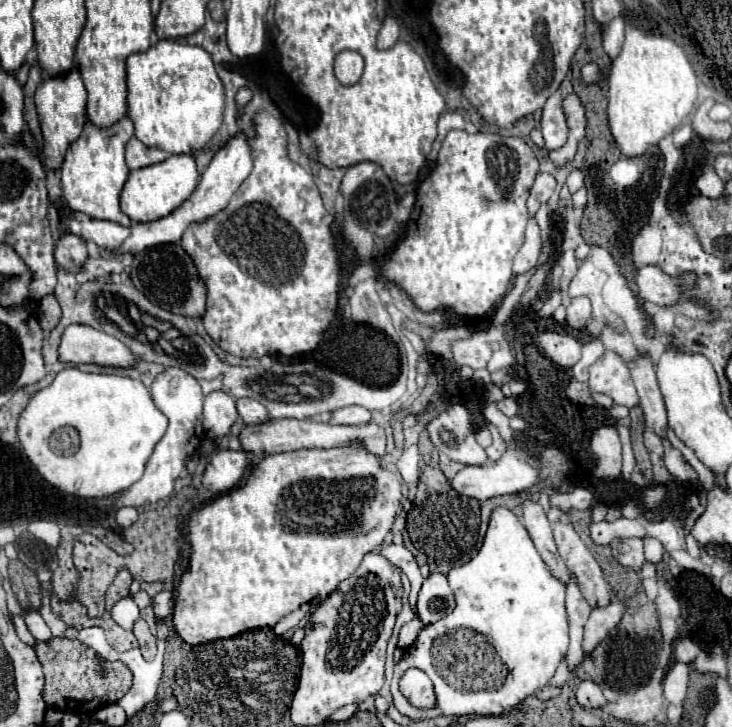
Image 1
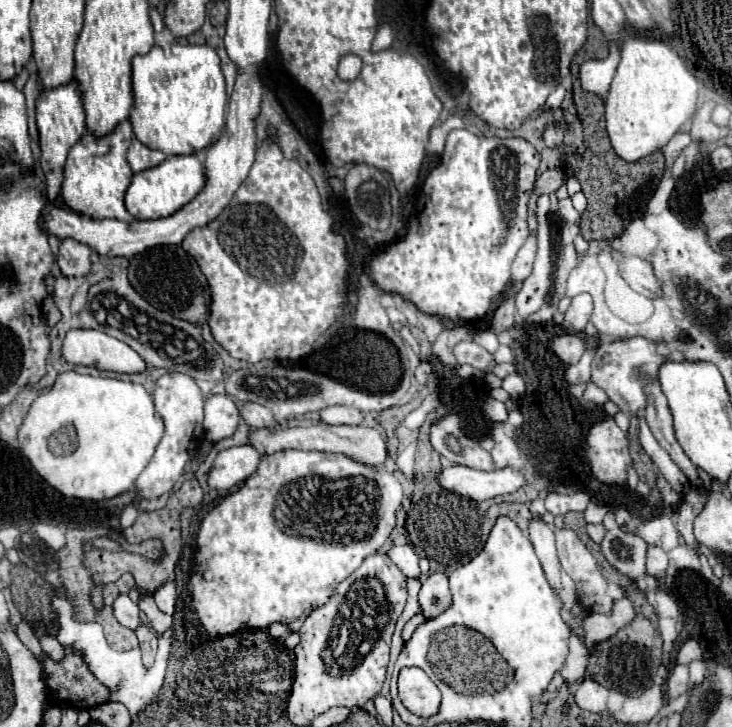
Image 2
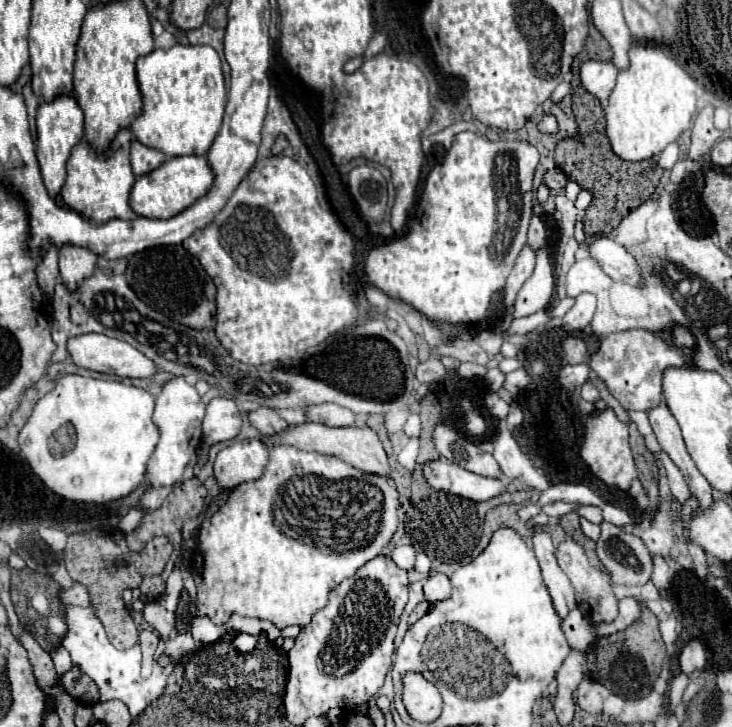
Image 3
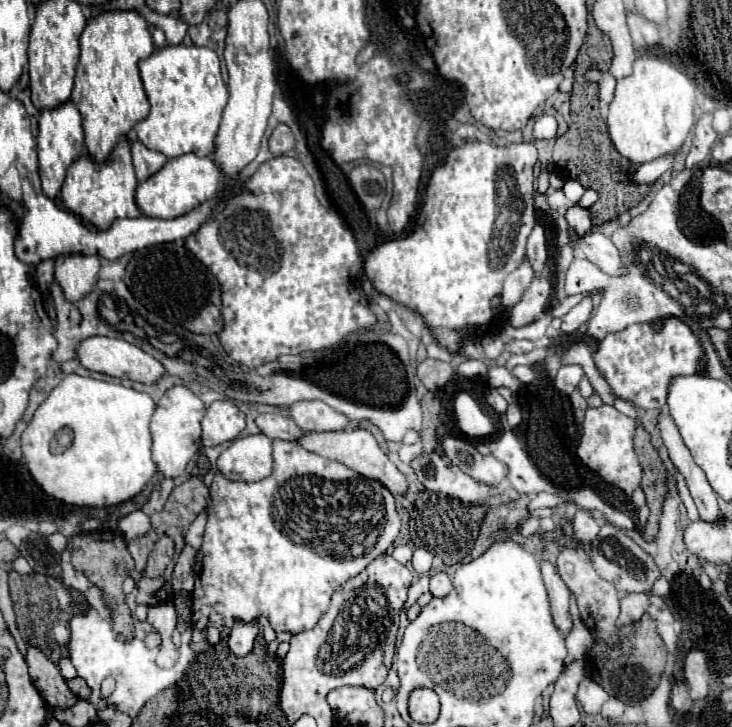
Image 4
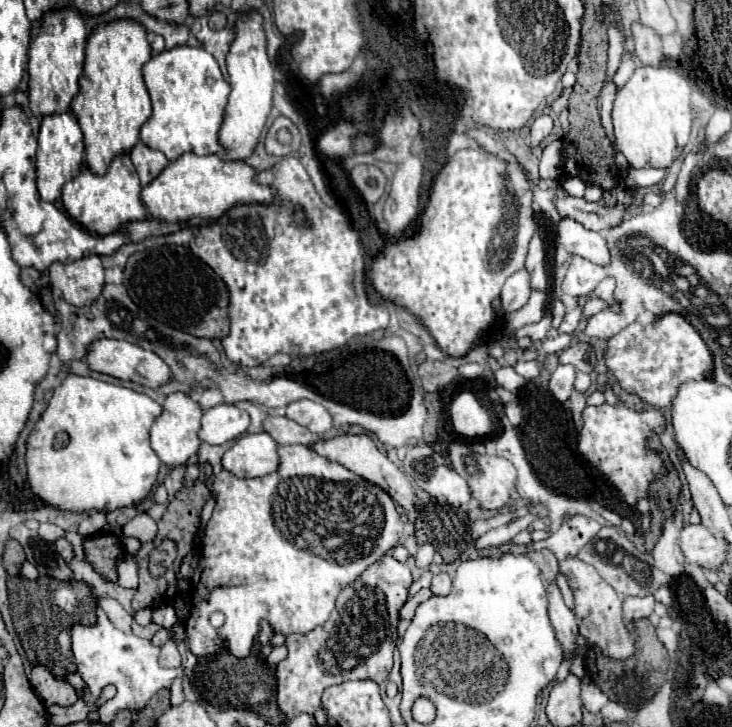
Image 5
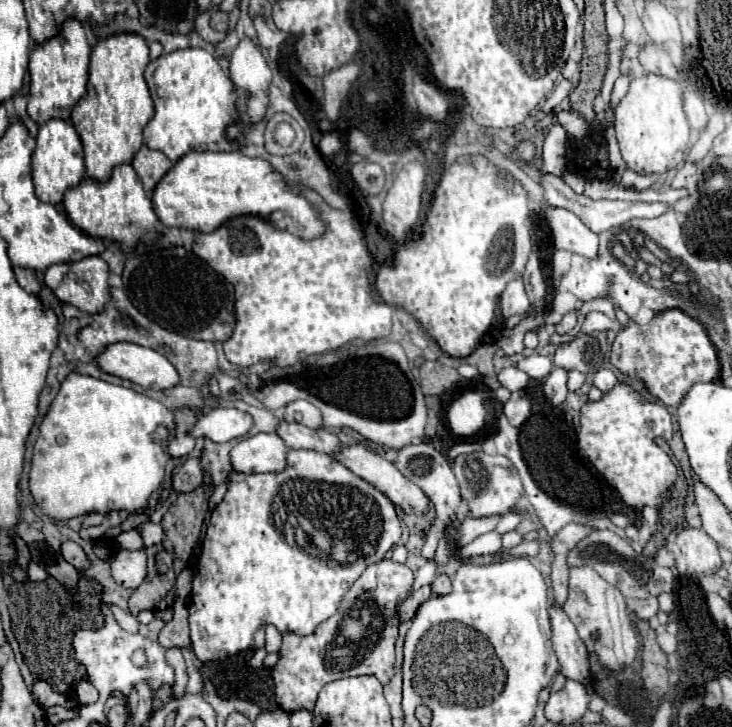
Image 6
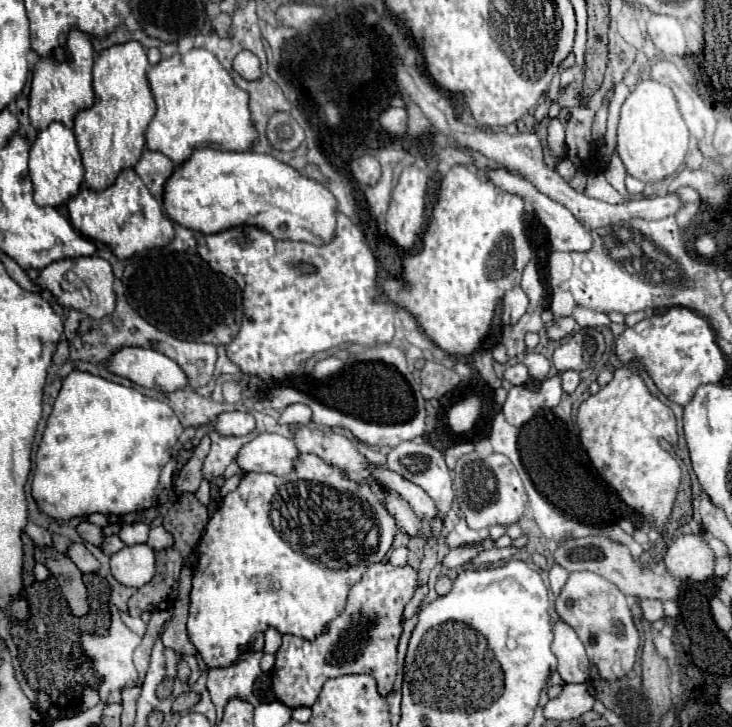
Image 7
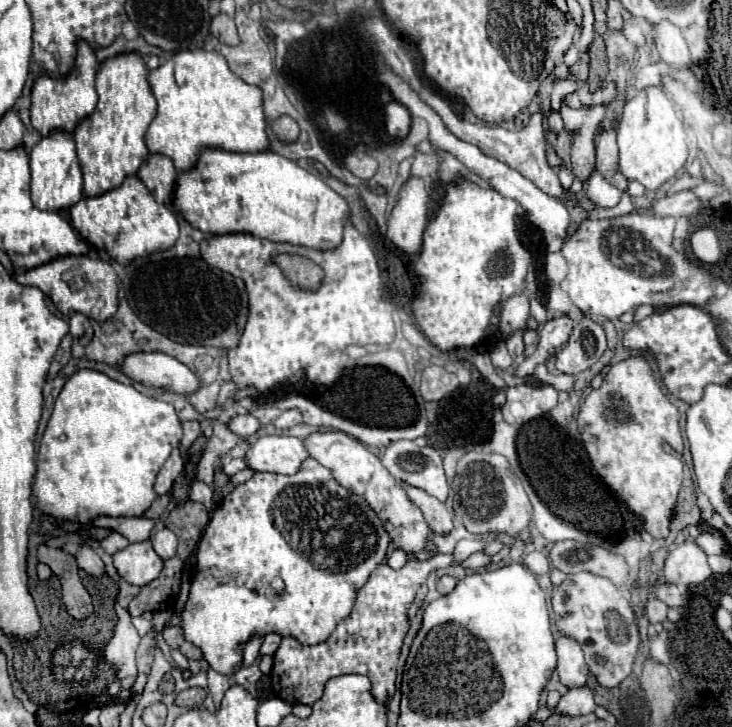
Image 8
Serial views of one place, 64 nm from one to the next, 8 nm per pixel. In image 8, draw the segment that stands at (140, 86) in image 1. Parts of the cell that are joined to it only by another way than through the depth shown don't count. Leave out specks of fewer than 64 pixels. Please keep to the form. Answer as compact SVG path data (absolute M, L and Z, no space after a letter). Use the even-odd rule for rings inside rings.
M192 48L176 52L170 60L148 74L152 94L158 100L158 114L146 130L146 146L150 152L164 154L172 158L176 170L190 170L196 164L200 150L222 148L230 152L260 152L268 146L266 124L262 114L262 92L256 86L244 84L234 76L226 60L218 52L208 52L204 48Z

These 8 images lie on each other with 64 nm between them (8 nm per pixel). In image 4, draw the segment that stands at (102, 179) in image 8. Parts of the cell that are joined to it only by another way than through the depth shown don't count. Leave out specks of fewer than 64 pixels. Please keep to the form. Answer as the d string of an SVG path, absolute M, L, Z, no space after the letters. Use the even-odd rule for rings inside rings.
M136 10L102 12L86 22L80 36L80 62L76 66L72 102L82 114L88 154L94 154L98 162L110 154L122 134L128 134L148 114L150 106L138 74L138 60L148 58L152 52L150 26Z

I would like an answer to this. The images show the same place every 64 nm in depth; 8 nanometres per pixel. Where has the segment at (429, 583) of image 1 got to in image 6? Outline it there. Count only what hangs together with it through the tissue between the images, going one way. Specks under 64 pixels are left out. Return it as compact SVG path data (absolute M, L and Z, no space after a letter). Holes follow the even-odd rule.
M438 574L436 580L432 582L432 592L438 594L438 596L444 596L444 594L448 594L450 590L452 590L452 582L450 582L450 578L448 578L446 574Z

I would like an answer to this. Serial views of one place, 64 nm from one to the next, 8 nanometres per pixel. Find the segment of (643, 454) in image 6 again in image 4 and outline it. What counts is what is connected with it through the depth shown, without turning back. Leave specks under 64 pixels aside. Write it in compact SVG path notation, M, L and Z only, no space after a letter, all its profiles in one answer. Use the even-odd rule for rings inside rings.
M614 406L588 408L586 420L584 420L584 434L581 435L576 451L588 468L592 468L608 484L626 492L626 496L630 496L640 486L640 478L642 478L642 468L638 464L638 458L632 446L634 428L636 428L636 422L620 414Z

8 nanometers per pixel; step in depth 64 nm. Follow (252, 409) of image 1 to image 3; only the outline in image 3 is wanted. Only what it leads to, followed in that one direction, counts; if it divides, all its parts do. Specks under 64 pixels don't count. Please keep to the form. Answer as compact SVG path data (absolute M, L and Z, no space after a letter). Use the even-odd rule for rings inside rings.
M264 406L248 412L248 420L250 420L250 424L252 424L262 436L282 432L282 430L288 426L272 408L264 408Z

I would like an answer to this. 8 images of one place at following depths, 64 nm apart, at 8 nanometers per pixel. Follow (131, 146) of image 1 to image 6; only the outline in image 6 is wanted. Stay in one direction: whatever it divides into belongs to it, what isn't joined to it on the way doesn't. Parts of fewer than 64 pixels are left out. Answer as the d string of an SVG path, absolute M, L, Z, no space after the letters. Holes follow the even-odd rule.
M146 144L140 146L140 150L136 152L134 160L132 160L134 170L138 172L144 190L152 192L152 188L158 184L158 180L166 174L166 170L172 166L172 162L158 150L148 148Z

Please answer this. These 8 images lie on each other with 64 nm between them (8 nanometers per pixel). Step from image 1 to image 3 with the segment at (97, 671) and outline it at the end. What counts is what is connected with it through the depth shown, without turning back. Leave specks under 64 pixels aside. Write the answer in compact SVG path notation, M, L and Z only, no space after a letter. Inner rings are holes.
M76 664L72 666L72 670L68 670L60 676L60 686L72 698L76 698L76 702L82 706L92 706L92 704L98 704L98 700L100 700L100 690L98 690L96 682L90 676L86 676L84 672L80 672L80 668Z

